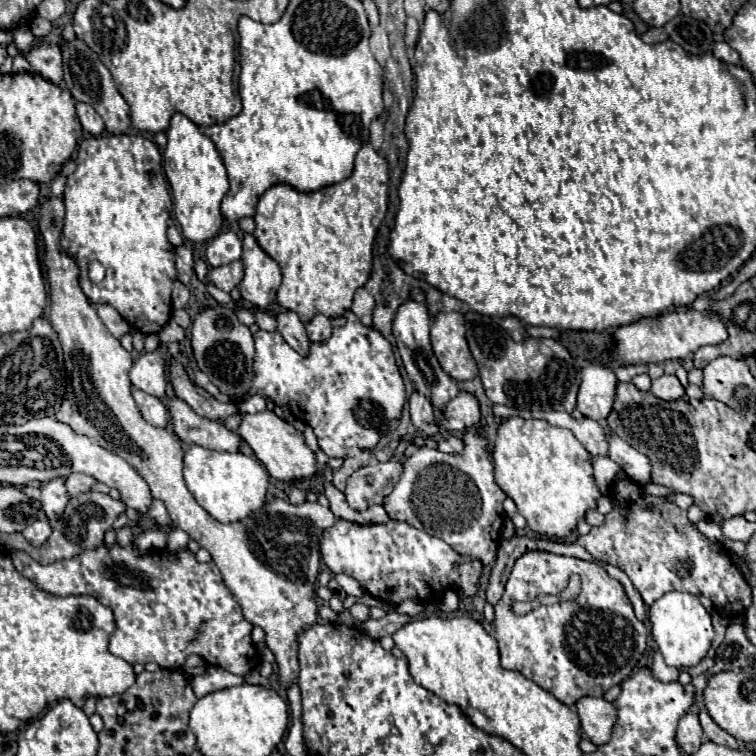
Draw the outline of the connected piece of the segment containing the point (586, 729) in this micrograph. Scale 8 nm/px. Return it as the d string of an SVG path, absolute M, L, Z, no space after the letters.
M584 696L576 702L576 712L580 718L580 734L596 746L606 744L616 722L616 708L604 698Z

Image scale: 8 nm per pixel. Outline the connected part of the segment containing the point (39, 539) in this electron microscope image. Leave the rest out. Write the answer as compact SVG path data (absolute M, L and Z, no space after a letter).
M36 520L36 522L32 522L28 528L24 528L24 538L32 544L32 546L42 546L48 538L50 538L50 534L52 534L52 528L50 528L50 524L46 522L46 520Z

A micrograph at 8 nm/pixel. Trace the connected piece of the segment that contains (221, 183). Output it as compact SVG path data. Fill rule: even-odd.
M176 112L166 130L168 144L164 150L164 172L172 188L174 214L182 226L182 234L192 242L206 242L222 228L220 202L228 192L228 174L214 142L184 114Z

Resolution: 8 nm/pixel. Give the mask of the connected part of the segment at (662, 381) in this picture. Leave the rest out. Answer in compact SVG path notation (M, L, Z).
M664 374L652 382L650 392L662 400L676 400L676 398L684 396L684 386L680 384L680 380L674 374Z

